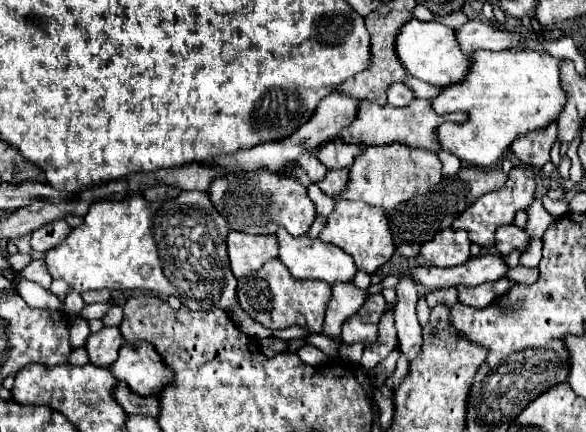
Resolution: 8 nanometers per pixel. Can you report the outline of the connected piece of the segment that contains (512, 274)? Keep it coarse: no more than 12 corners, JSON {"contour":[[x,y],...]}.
{"contour":[[516,266],[508,278],[522,284],[534,284],[538,268]]}

